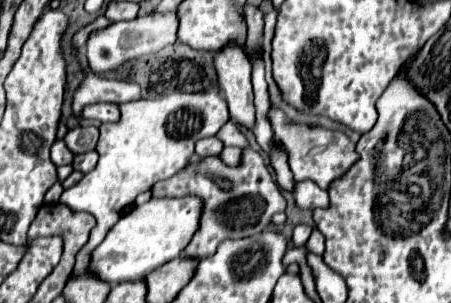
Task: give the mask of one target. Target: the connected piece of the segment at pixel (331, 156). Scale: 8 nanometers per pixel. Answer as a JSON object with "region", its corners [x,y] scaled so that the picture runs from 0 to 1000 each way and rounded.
{"region":[[[601,356],[596,389],[605,409],[610,462],[623,469],[632,482],[632,495],[641,502],[641,548],[645,548],[654,594],[694,594],[712,620],[725,620],[734,594],[761,581],[778,554],[778,541],[792,528],[787,475],[778,475],[774,455],[756,436],[729,436],[721,422],[685,422],[685,416],[667,416],[667,409],[641,409],[632,396],[632,376],[610,356]]]}

